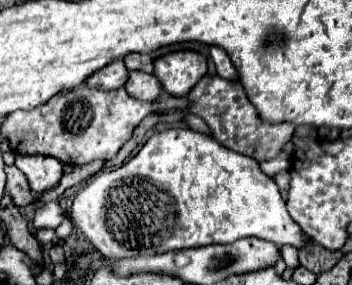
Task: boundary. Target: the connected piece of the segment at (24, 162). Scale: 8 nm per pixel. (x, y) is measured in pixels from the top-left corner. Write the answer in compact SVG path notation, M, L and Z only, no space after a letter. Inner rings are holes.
M16 153L16 167L26 175L30 189L36 193L42 193L42 191L58 185L60 177L62 177L64 163L54 157L46 157L46 155Z

